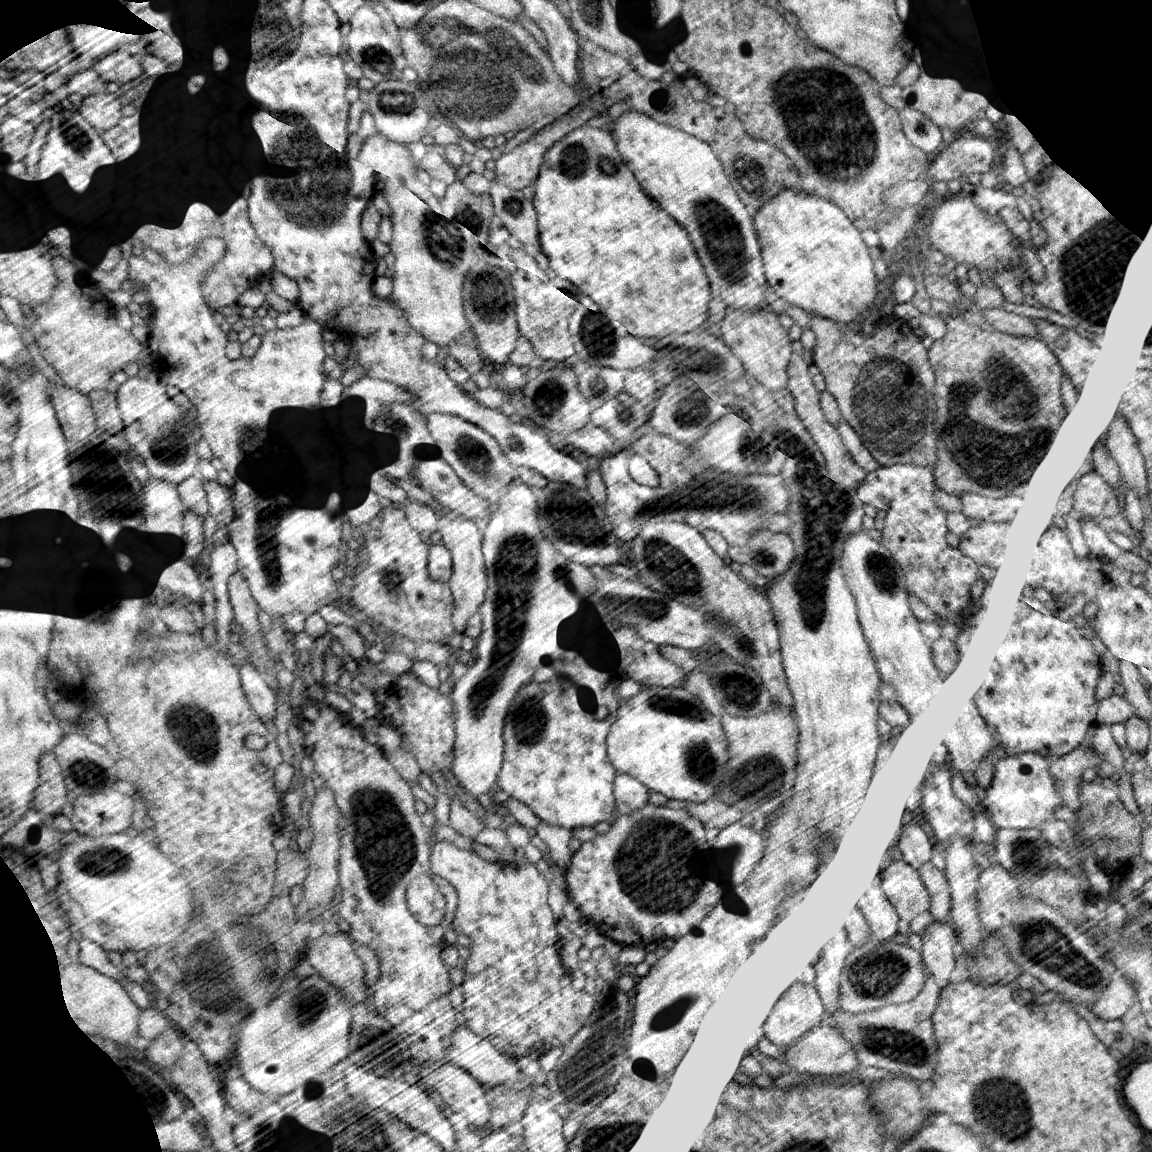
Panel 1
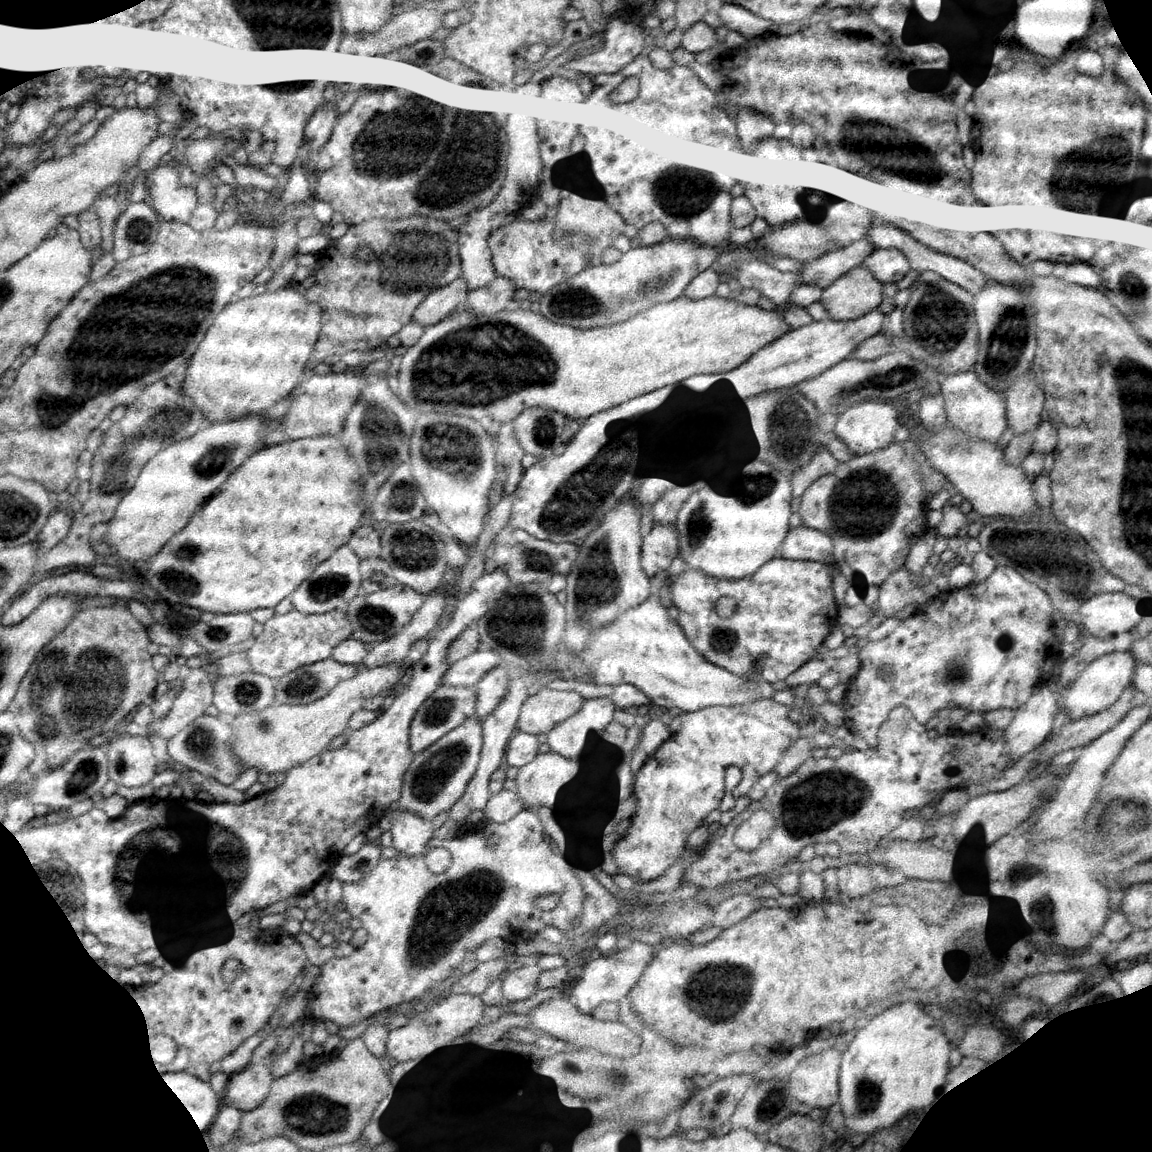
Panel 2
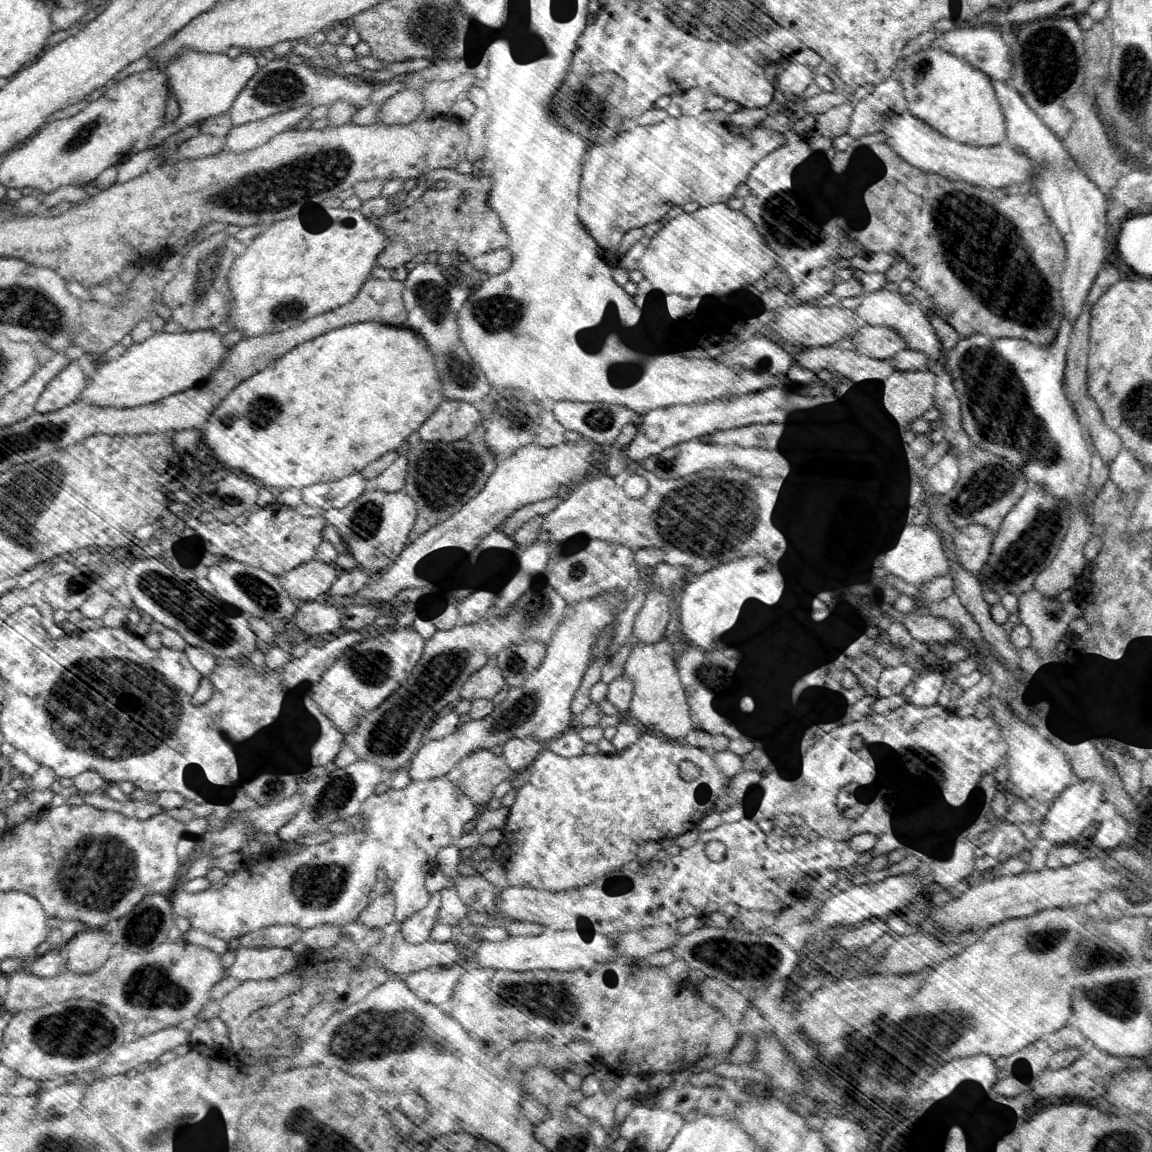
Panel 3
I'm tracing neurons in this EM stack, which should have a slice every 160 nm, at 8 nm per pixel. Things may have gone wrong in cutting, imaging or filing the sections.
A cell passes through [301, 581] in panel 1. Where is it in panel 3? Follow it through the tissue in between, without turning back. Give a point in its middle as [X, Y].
[400, 831]

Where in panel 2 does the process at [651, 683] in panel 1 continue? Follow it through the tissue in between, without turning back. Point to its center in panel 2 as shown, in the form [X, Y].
[659, 548]

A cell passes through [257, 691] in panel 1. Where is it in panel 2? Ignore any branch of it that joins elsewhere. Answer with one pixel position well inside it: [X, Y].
[728, 913]

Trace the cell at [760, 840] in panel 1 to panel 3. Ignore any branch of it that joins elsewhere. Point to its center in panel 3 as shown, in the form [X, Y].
[915, 556]

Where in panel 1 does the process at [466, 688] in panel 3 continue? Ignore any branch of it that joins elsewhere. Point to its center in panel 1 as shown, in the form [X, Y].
[467, 583]

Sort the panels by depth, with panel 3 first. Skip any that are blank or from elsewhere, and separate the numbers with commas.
3, 2, 1

